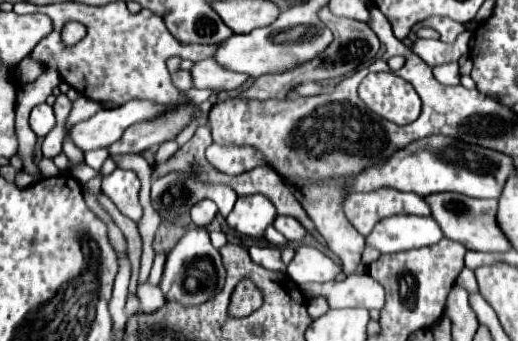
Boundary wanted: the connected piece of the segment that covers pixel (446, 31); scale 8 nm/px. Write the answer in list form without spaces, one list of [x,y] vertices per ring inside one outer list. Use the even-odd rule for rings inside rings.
[[[435,16],[435,18],[425,20],[425,22],[421,22],[421,24],[435,28],[435,30],[439,32],[441,40],[447,42],[447,44],[453,44],[453,42],[457,40],[457,36],[459,36],[461,32],[465,32],[465,26],[459,24],[459,22],[453,22],[451,18],[439,18],[439,16]]]

